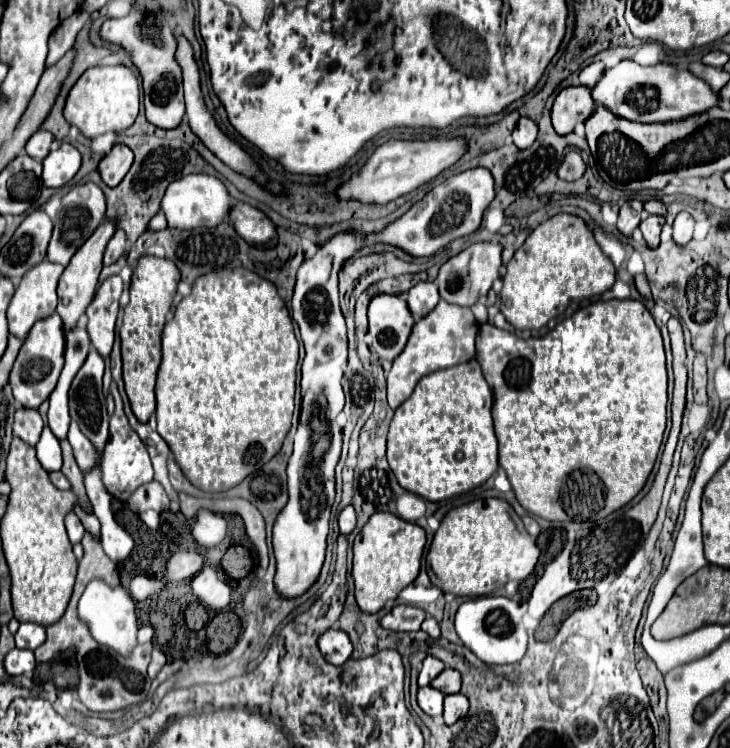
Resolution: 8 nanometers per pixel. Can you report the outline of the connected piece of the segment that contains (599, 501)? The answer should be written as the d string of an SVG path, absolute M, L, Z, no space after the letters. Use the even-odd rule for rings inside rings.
M597 300L587 308L575 312L571 318L557 324L543 338L519 338L507 330L501 330L493 324L483 324L477 336L477 362L483 368L483 376L493 390L492 417L495 420L495 434L499 440L499 466L507 472L507 478L513 486L513 492L519 504L545 520L571 520L571 522L589 522L609 516L611 512L629 504L645 486L653 464L657 460L663 432L666 427L667 411L667 368L665 368L665 350L660 329L653 316L639 300Z

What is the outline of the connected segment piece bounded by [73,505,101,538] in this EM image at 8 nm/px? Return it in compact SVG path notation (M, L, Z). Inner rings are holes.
M75 505L73 511L77 516L79 516L79 518L81 518L81 522L83 522L85 530L87 530L87 532L89 532L93 538L99 538L101 525L99 520L97 520L97 516L87 514L87 512L84 512L78 505Z

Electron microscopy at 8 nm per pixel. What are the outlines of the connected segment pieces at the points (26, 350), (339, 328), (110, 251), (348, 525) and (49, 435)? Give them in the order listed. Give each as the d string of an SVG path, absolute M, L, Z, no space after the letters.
M55 312L53 316L37 320L37 324L33 324L33 328L29 330L19 350L19 356L15 360L15 366L9 378L13 396L21 406L39 408L39 404L49 398L63 368L63 350L65 350L65 332L63 332L61 316Z
M355 230L335 234L331 240L321 244L317 254L305 260L297 272L291 306L307 356L301 366L303 406L295 434L295 450L287 466L289 502L279 512L273 526L273 554L277 560L275 590L283 598L297 598L305 594L317 582L325 562L329 512L335 498L335 466L341 456L341 428L337 426L337 416L345 404L341 380L347 362L347 330L339 308L339 296L335 296L335 284L343 262L361 246L367 246L367 238Z
M117 230L117 232L113 234L113 238L109 240L109 244L107 244L107 250L105 250L105 258L103 258L103 264L105 264L105 266L109 266L109 264L117 262L117 260L121 258L121 254L125 252L125 244L127 244L125 232Z
M349 504L339 514L339 530L341 530L341 534L351 534L353 528L355 528L355 510Z
M49 426L43 428L43 434L37 442L37 458L43 464L47 462L49 472L61 470L61 446L59 446L59 440L55 438L55 434L51 432Z

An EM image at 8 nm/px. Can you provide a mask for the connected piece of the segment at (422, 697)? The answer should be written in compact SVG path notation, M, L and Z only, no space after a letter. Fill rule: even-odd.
M425 686L425 688L419 688L417 690L417 704L419 708L429 714L429 716L441 716L443 712L443 692L437 692L435 688L431 686Z

